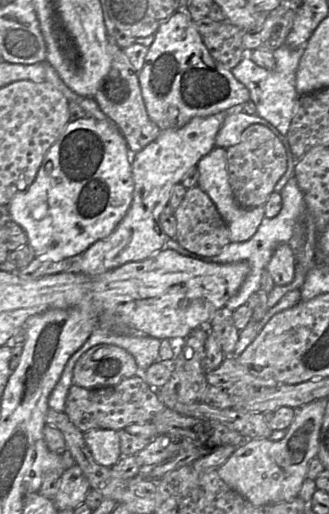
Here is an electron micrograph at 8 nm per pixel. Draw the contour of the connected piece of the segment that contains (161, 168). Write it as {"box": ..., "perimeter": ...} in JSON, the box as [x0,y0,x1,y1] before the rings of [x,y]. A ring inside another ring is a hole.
{"box":[66,112,227,275],"perimeter":[[[221,112],[221,113],[211,115],[211,116],[206,116],[206,117],[194,117],[188,123],[186,123],[184,126],[182,126],[179,129],[161,130],[159,136],[153,142],[149,143],[145,148],[143,148],[139,152],[133,154],[133,156],[132,156],[132,176],[133,176],[133,180],[134,180],[134,191],[133,191],[133,199],[132,199],[131,205],[130,205],[126,215],[124,216],[124,218],[120,221],[120,223],[117,225],[117,227],[114,229],[114,231],[109,236],[107,236],[104,239],[96,241],[87,250],[85,250],[81,255],[76,256],[74,258],[67,258],[67,259],[72,259],[72,262],[71,262],[71,265],[70,265],[68,271],[66,271],[66,272],[78,272],[78,273],[83,273],[83,274],[87,274],[87,275],[99,275],[99,274],[105,273],[107,271],[113,270],[117,267],[120,267],[128,262],[140,261],[140,260],[147,259],[147,258],[151,257],[153,254],[155,254],[156,252],[165,248],[165,244],[166,244],[167,240],[169,239],[169,237],[164,233],[164,231],[161,227],[160,215],[161,215],[163,209],[167,205],[169,205],[169,199],[170,199],[171,192],[172,192],[174,185],[177,183],[180,183],[182,181],[183,177],[185,176],[185,174],[187,173],[187,171],[190,168],[197,166],[199,160],[202,157],[204,157],[205,155],[207,155],[215,147],[215,138],[223,124],[226,114],[227,114],[227,112]]]}

